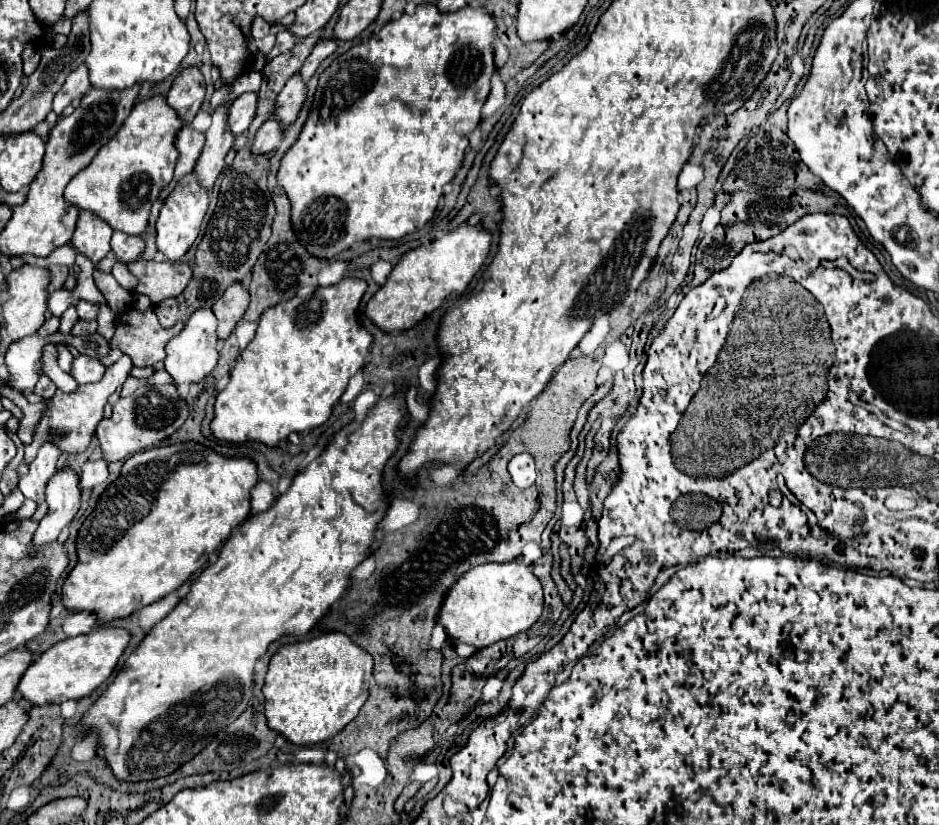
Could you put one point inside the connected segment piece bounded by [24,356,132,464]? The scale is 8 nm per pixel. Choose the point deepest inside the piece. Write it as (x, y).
(70, 418)

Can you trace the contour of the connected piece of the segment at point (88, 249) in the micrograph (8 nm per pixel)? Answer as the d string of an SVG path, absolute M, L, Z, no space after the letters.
M80 214L76 222L76 230L72 236L72 246L94 264L98 264L110 252L110 236L112 230L94 214Z

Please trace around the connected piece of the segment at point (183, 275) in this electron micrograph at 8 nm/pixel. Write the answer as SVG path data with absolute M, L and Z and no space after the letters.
M136 260L128 264L128 270L138 278L136 294L144 294L152 304L166 298L182 294L192 278L192 268L182 262L156 262L156 260Z

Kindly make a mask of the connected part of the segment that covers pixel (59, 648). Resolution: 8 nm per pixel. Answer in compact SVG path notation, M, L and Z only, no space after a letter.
M96 628L90 634L66 638L56 646L48 648L44 654L36 656L34 662L24 672L16 692L28 700L32 706L44 704L62 704L66 700L80 700L102 686L112 670L116 668L118 658L130 642L130 632L122 628Z

